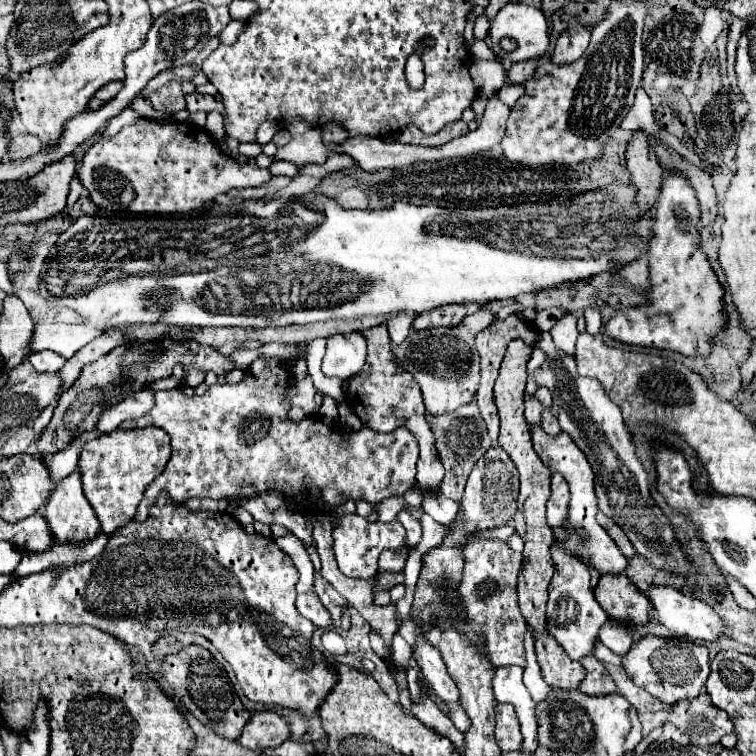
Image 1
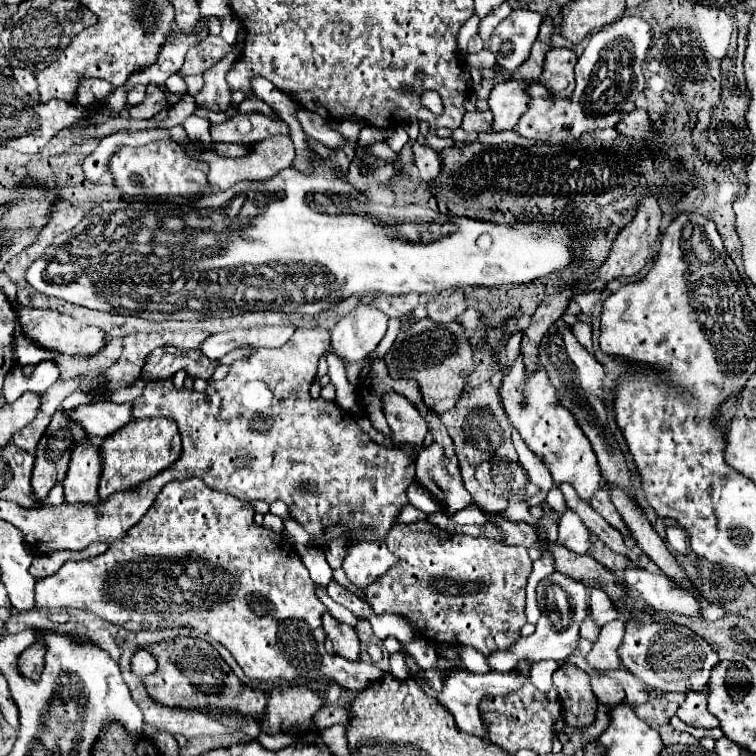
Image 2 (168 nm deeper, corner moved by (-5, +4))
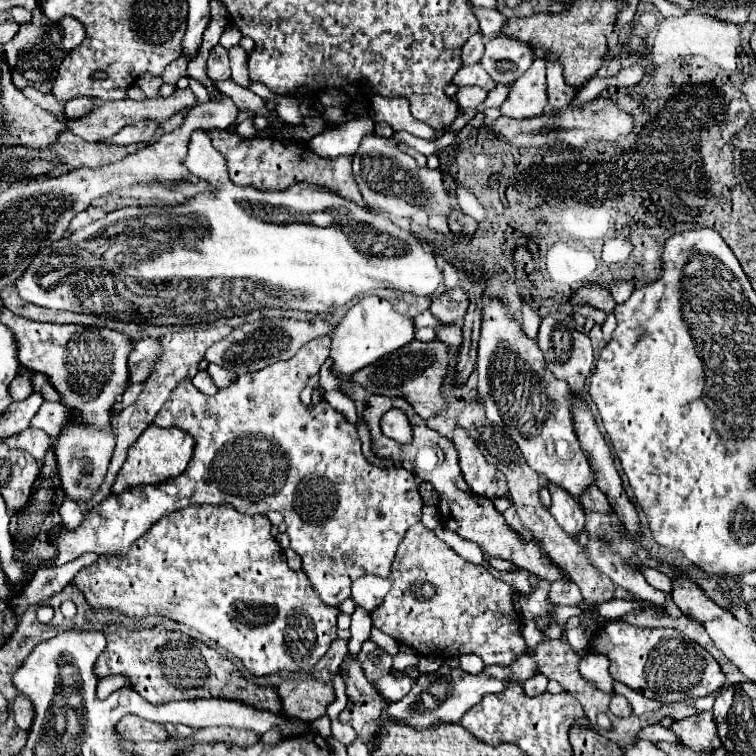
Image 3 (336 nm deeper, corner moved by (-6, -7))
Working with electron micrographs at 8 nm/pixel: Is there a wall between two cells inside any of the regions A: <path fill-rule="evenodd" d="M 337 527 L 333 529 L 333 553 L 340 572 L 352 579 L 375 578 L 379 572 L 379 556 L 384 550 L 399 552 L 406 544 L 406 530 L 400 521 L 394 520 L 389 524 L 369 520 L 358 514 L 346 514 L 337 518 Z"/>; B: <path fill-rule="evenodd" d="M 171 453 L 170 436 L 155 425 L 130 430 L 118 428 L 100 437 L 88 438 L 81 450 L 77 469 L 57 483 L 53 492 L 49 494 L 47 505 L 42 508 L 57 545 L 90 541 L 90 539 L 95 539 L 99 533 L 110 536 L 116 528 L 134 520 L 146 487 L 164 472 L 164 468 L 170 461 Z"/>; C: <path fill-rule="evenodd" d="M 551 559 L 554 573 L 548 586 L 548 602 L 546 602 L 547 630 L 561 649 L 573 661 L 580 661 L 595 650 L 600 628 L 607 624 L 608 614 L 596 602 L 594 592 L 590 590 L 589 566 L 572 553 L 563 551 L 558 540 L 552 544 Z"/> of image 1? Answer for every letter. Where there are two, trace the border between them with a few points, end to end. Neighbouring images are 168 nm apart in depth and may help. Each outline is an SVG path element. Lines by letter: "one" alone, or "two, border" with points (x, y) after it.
A: one
B: two, border (77, 469), (81, 477), (83, 493), (95, 513), (100, 532)
C: one

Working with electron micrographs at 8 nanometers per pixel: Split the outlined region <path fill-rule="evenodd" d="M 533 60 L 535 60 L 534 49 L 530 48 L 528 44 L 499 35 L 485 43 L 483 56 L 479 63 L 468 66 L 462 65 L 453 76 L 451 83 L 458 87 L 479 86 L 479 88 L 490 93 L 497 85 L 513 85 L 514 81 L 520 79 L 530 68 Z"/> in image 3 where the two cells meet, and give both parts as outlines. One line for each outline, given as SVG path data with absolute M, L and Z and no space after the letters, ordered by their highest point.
M499 35L485 43L479 64L496 85L511 86L530 68L533 60L534 49L528 44Z
M479 63L468 66L462 65L460 70L453 76L451 83L458 87L479 86L488 93L497 86Z

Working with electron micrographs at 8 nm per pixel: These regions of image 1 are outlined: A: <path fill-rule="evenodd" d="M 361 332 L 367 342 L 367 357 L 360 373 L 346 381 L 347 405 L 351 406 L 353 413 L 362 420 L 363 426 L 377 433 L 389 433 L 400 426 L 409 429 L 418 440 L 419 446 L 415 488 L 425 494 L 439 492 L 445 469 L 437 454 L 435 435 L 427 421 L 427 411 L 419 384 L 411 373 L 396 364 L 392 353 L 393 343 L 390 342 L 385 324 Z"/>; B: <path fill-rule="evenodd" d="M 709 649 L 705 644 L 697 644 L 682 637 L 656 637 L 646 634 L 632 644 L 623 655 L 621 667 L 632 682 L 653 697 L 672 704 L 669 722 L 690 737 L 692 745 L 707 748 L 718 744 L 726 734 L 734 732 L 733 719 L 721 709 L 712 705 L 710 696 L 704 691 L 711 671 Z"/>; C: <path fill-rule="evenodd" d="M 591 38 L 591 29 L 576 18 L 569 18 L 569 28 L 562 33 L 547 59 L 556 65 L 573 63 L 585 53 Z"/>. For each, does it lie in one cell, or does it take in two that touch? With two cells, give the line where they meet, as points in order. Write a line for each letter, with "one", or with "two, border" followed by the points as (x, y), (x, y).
A: one
B: two, border (703, 691), (693, 698), (681, 699), (672, 704)
C: one

